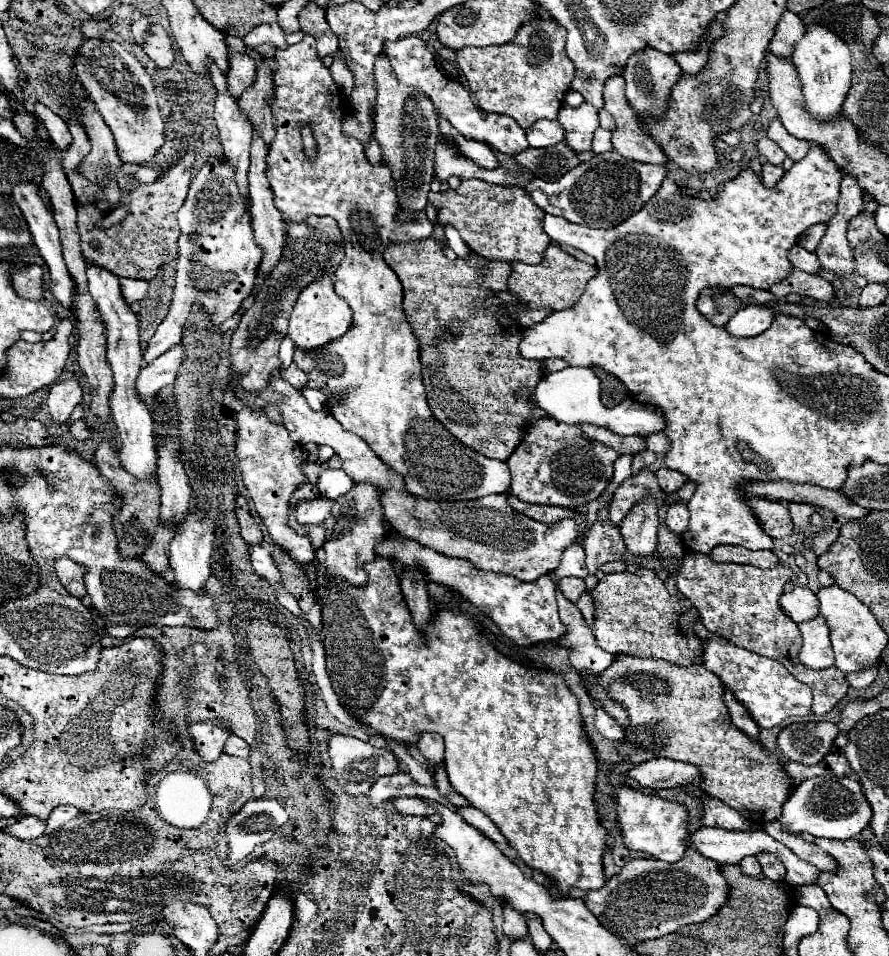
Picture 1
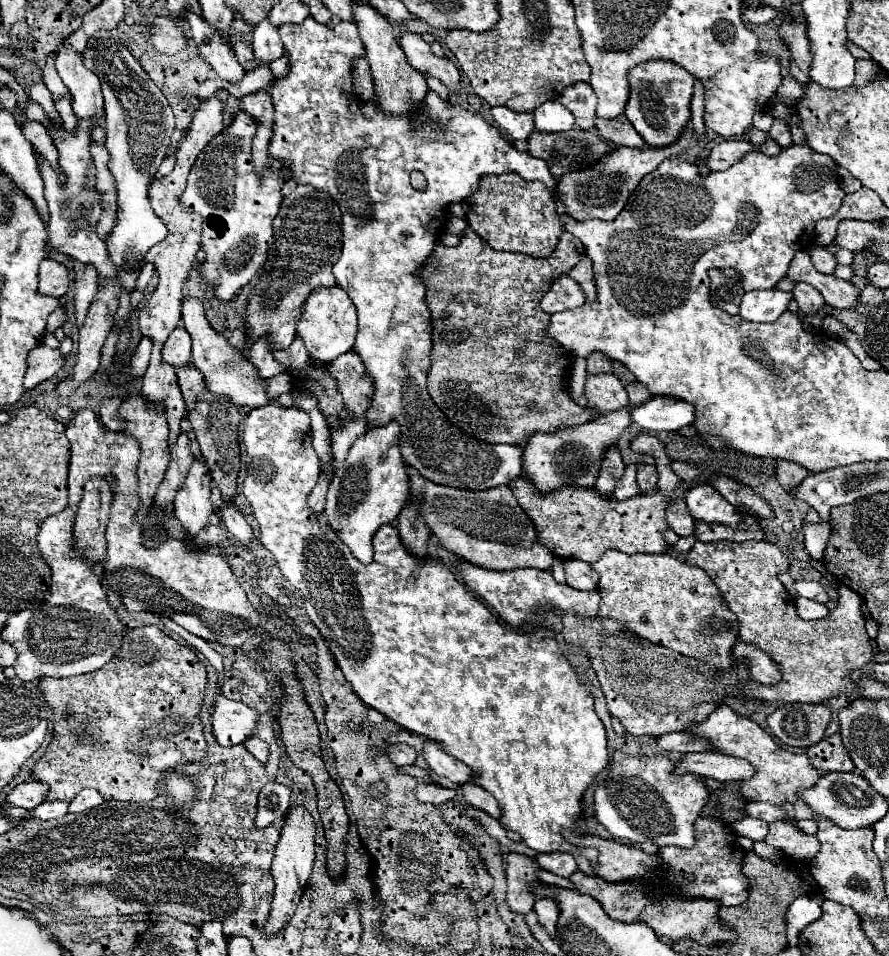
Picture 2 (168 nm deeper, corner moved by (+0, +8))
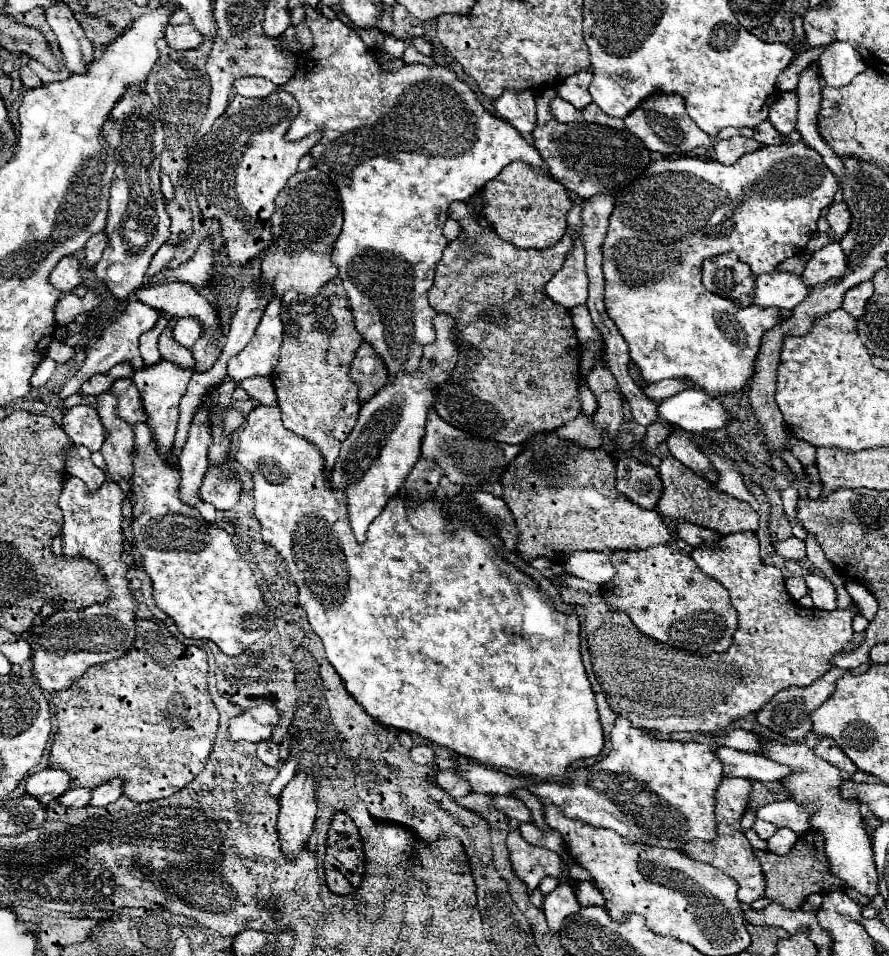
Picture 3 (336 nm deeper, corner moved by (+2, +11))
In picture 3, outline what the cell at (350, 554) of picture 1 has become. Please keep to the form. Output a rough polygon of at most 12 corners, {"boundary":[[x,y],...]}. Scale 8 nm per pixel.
{"boundary":[[453,318],[365,402],[331,472],[357,542],[421,456],[457,362]]}

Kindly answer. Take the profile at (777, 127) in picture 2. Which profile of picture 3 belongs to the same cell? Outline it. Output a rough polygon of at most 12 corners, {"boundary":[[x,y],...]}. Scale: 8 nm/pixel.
{"boundary":[[783,92],[769,110],[781,136],[797,124],[797,96]]}

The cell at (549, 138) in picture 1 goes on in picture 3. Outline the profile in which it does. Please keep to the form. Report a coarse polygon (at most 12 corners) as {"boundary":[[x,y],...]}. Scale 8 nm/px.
{"boundary":[[559,96],[551,100],[557,122],[583,120],[581,112]]}

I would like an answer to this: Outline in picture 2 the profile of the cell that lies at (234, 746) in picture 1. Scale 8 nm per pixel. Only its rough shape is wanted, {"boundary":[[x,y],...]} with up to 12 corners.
{"boundary":[[257,735],[243,743],[261,763],[269,761],[269,745]]}

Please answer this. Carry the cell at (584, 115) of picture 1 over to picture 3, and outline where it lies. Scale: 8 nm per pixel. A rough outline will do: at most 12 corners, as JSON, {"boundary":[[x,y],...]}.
{"boundary":[[583,70],[559,84],[557,96],[583,110],[593,74]]}

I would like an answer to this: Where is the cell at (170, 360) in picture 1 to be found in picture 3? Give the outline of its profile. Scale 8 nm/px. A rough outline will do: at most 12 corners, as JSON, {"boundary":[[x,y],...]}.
{"boundary":[[177,318],[173,338],[185,346],[201,336],[201,326],[193,318]]}

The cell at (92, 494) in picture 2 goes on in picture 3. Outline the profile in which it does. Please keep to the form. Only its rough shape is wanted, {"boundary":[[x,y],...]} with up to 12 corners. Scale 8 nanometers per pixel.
{"boundary":[[85,446],[67,452],[67,472],[81,478],[87,492],[105,482]]}

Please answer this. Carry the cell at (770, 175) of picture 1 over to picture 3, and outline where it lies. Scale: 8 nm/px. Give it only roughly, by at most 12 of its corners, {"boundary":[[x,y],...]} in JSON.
{"boundary":[[761,122],[755,136],[761,144],[781,144],[781,134],[769,124]]}

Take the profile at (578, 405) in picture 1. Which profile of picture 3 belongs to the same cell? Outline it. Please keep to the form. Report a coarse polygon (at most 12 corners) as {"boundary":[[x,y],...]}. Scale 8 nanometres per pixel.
{"boundary":[[693,390],[659,402],[669,424],[697,434],[723,428],[729,412]]}

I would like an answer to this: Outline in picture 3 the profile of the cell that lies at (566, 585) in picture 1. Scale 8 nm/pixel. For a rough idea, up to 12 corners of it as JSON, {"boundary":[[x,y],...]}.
{"boundary":[[573,552],[569,576],[603,586],[615,576],[611,552]]}

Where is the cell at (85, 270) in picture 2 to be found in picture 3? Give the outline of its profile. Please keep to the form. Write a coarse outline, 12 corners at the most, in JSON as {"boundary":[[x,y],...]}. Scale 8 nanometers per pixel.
{"boundary":[[95,234],[85,246],[85,266],[91,270],[105,250],[105,234]]}

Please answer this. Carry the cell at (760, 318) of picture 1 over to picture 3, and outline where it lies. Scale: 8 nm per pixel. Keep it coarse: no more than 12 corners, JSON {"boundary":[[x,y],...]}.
{"boundary":[[787,272],[761,274],[753,304],[793,310],[811,288]]}

